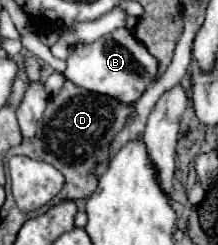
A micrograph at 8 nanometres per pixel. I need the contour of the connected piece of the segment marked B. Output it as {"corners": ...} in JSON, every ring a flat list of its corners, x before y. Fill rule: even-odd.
{"corners":[[117,28,91,44,73,44,65,62,67,68,63,74,67,80,91,92,119,96,119,100,127,100,127,104,137,102,157,76,157,60,131,36,127,28]]}

